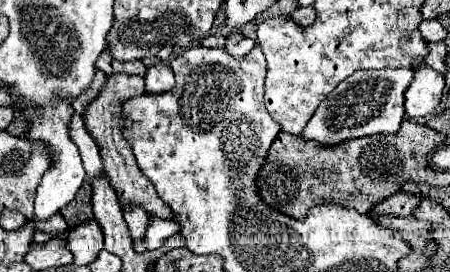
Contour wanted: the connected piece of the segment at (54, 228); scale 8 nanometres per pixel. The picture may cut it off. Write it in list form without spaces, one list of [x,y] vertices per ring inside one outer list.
[[[53,215],[53,217],[45,219],[45,221],[39,221],[39,223],[35,221],[35,227],[37,227],[39,231],[47,231],[47,233],[59,235],[59,233],[63,233],[63,231],[67,229],[67,223],[65,223],[63,215]]]

